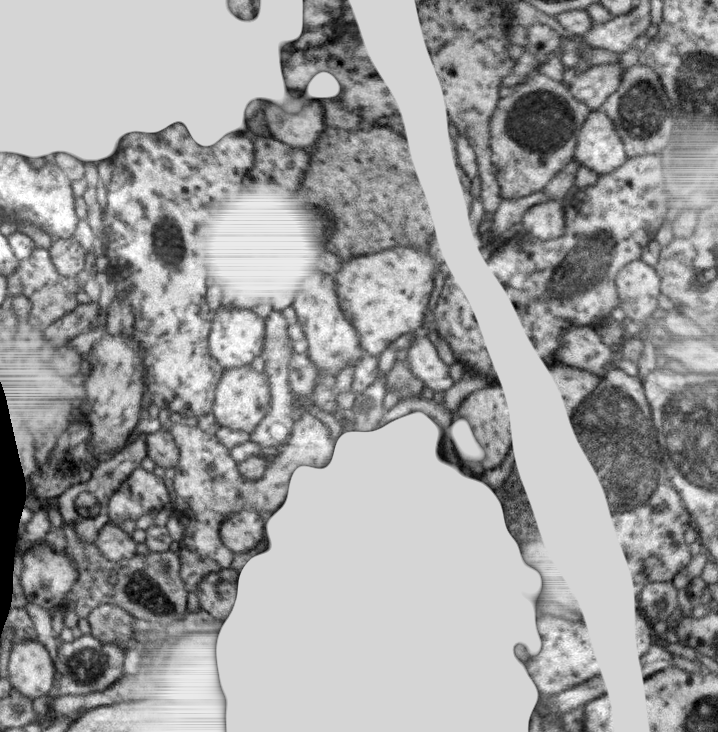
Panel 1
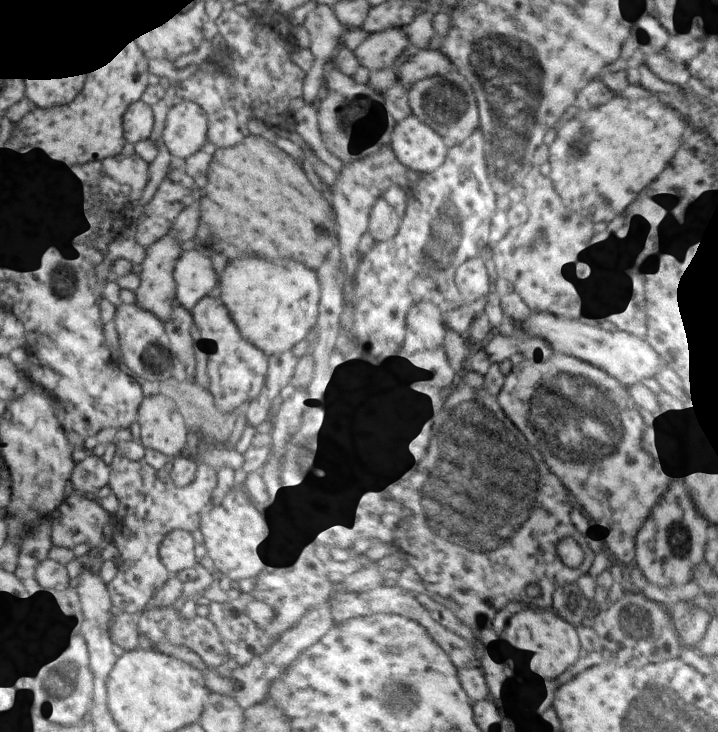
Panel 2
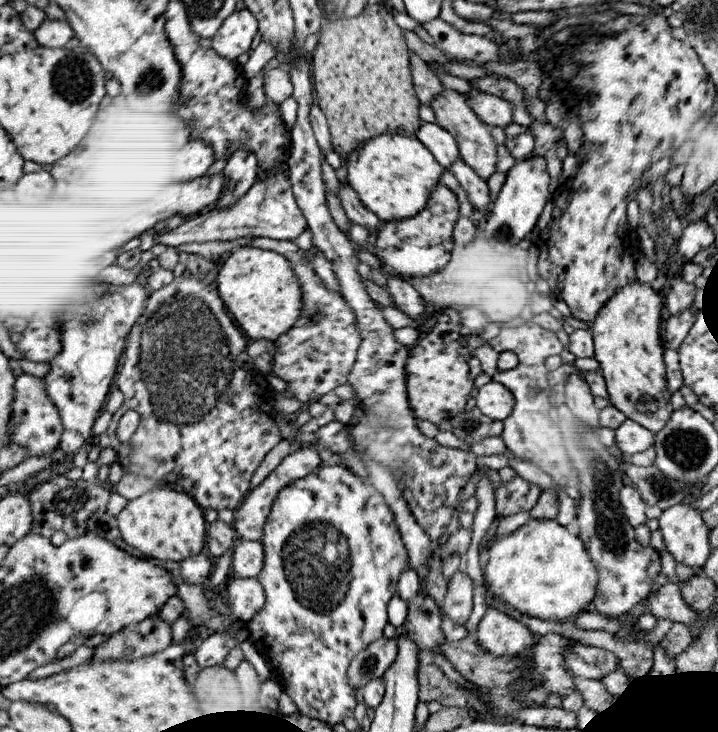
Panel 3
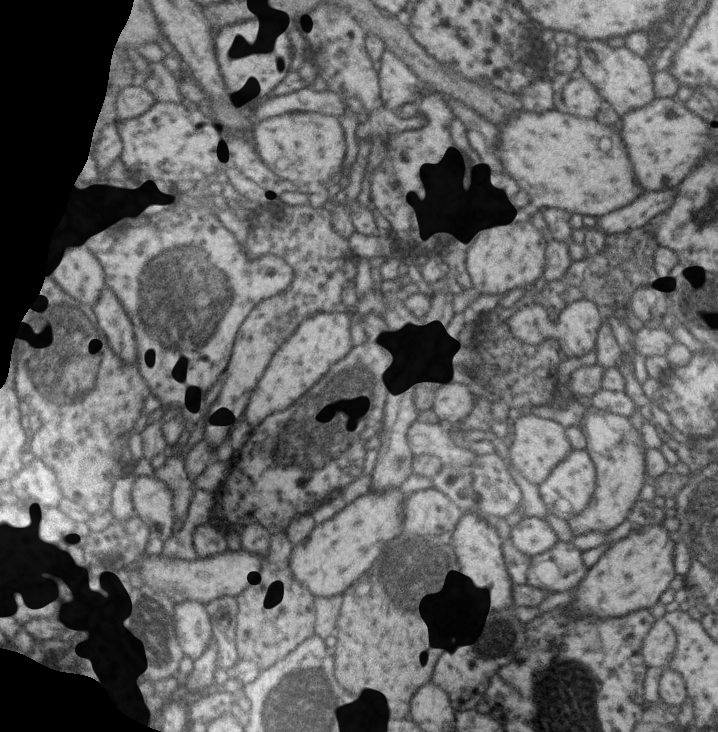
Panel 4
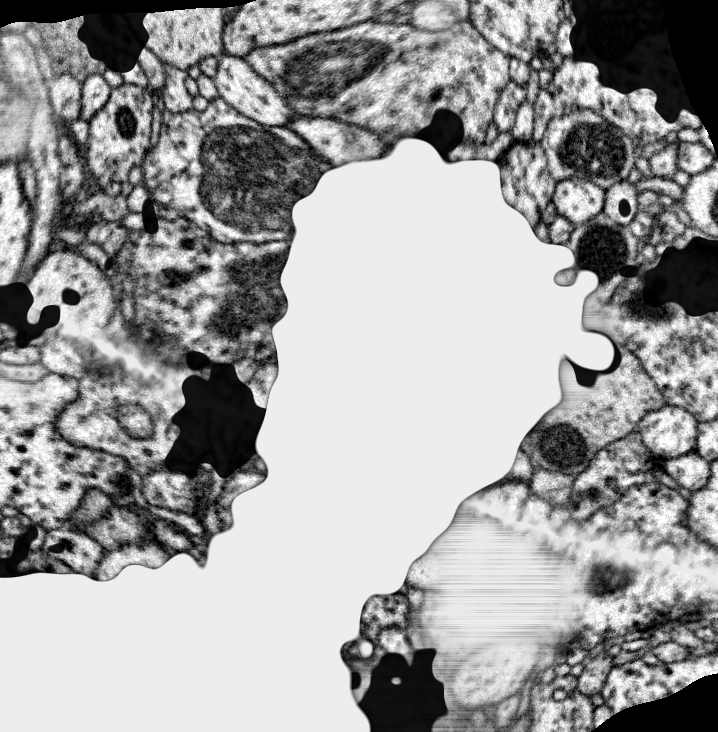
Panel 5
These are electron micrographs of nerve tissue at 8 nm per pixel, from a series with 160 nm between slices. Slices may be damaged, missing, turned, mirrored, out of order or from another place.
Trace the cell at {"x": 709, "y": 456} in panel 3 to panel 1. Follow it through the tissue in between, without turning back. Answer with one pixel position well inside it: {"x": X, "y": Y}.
{"x": 48, "y": 574}

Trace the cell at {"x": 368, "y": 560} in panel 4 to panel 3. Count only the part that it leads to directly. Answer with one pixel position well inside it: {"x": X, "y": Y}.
{"x": 390, "y": 179}

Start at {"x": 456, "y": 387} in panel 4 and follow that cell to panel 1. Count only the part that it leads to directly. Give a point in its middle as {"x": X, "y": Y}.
{"x": 207, "y": 485}

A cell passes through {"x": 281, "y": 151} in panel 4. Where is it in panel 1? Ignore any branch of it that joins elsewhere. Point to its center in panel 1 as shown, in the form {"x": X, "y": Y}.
{"x": 554, "y": 654}

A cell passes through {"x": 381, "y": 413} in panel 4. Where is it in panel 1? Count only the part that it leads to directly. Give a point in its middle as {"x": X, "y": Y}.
{"x": 528, "y": 293}

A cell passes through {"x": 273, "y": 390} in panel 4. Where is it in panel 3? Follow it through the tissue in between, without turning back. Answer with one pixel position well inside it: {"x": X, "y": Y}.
{"x": 259, "y": 287}

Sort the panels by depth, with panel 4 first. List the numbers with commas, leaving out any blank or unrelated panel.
4, 5, 1, 2, 3

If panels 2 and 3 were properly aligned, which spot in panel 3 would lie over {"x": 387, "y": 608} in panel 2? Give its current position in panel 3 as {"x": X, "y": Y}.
{"x": 295, "y": 468}

